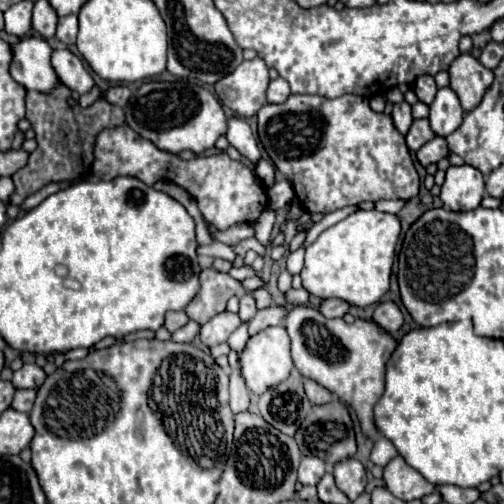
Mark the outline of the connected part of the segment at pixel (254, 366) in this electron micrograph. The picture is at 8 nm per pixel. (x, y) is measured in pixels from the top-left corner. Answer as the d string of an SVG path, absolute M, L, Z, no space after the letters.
M270 326L256 336L252 336L246 344L246 348L240 354L240 368L242 376L246 380L246 386L254 394L264 394L268 388L284 382L290 376L292 370L292 358L290 358L290 338L284 326Z

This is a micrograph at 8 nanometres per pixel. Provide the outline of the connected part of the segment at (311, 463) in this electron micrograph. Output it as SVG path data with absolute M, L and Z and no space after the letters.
M304 456L298 468L298 482L300 484L318 484L320 478L326 474L326 464L316 456Z

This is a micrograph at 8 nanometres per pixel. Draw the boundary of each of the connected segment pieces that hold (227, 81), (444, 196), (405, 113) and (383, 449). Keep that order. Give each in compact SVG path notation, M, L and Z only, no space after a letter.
M254 58L244 60L234 72L224 76L224 80L216 82L214 88L224 106L242 118L250 118L266 104L268 82L268 66L262 58Z
M450 166L442 184L440 200L452 212L468 212L480 206L484 196L484 176L472 166Z
M400 102L400 104L394 104L394 110L392 110L392 118L394 118L394 124L396 128L406 134L410 124L412 124L412 108L408 102Z
M380 436L372 448L372 462L378 466L386 466L394 456L398 456L398 450L394 448L394 444L388 438Z

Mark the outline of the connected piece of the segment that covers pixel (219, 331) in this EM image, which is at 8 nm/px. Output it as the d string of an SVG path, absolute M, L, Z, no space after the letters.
M222 312L220 316L214 316L208 324L200 328L200 340L212 348L216 344L222 344L228 340L228 336L242 324L238 314L232 312Z

